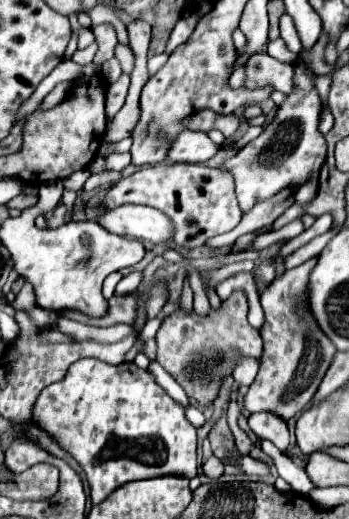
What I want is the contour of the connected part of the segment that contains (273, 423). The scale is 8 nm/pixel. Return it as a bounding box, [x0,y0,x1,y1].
[248,412,288,452]

